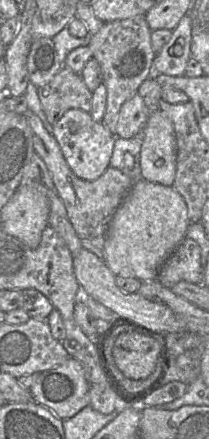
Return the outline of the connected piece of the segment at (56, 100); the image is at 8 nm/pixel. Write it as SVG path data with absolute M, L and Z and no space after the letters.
M63 67L50 82L38 88L38 97L43 112L53 124L70 109L89 112L92 92L86 87L81 76Z

